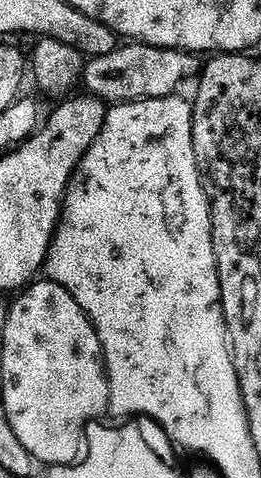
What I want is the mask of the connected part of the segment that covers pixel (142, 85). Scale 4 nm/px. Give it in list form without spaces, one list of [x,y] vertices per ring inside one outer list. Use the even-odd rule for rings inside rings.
[[[125,43],[111,55],[94,57],[83,70],[83,85],[92,96],[106,103],[150,101],[172,97],[178,92],[184,77],[198,72],[198,58],[180,49],[161,49],[158,45]]]

